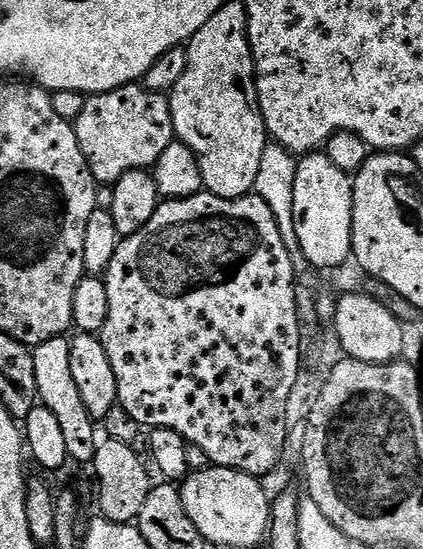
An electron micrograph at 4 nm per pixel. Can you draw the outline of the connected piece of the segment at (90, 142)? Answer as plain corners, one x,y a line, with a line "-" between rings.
139,82
127,84
117,90
88,95
85,110
81,110
73,123
77,142
81,142
81,154
85,154
85,162
99,186
113,186
125,174
150,169
157,162
157,158
165,154
165,146
169,146
176,139
170,99
164,93
149,91

